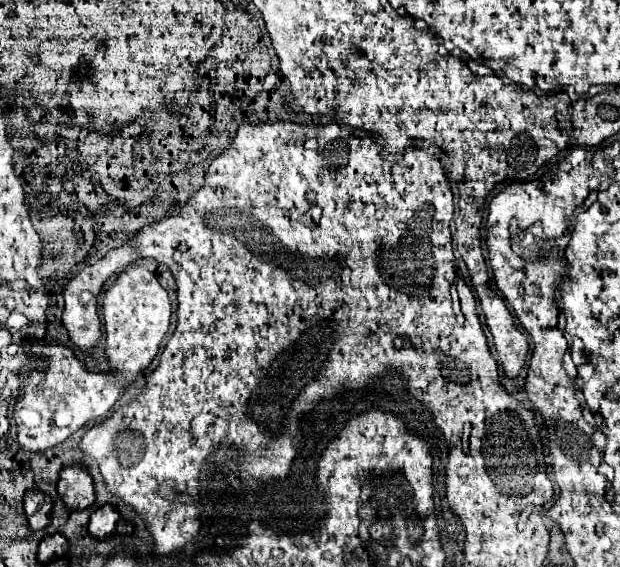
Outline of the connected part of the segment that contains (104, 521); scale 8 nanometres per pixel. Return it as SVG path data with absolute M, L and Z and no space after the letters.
M102 505L90 517L90 535L96 539L108 539L110 535L122 535L124 527L120 523L120 513L112 505Z

